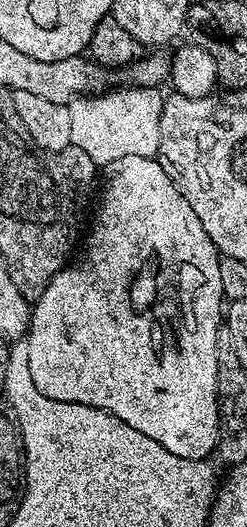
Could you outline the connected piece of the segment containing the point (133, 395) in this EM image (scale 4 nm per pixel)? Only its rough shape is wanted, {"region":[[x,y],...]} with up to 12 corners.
{"region":[[156,157],[104,167],[31,306],[35,388],[208,459],[217,246]]}

